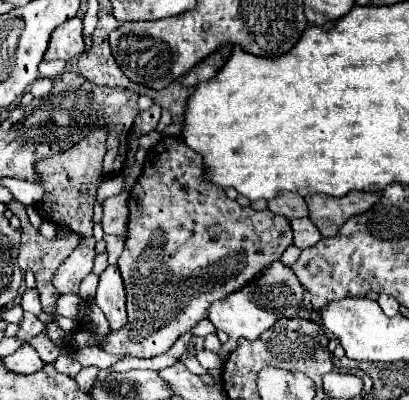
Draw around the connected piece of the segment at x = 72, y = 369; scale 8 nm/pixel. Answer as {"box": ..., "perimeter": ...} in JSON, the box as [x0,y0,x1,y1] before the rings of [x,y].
{"box":[54,356,82,378],"perimeter":[[[58,356],[56,362],[54,362],[54,366],[56,366],[58,372],[68,374],[68,376],[72,376],[72,378],[74,378],[74,376],[80,372],[80,368],[82,368],[82,364],[80,364],[78,360],[74,360],[72,356]]]}

